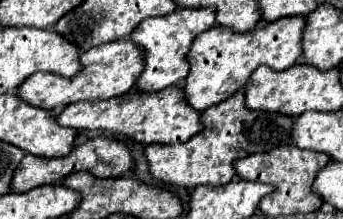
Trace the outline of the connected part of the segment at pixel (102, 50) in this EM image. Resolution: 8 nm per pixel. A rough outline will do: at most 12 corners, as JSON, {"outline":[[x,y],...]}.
{"outline":[[130,39],[80,55],[74,77],[30,75],[18,95],[54,109],[124,95],[144,69]]}

